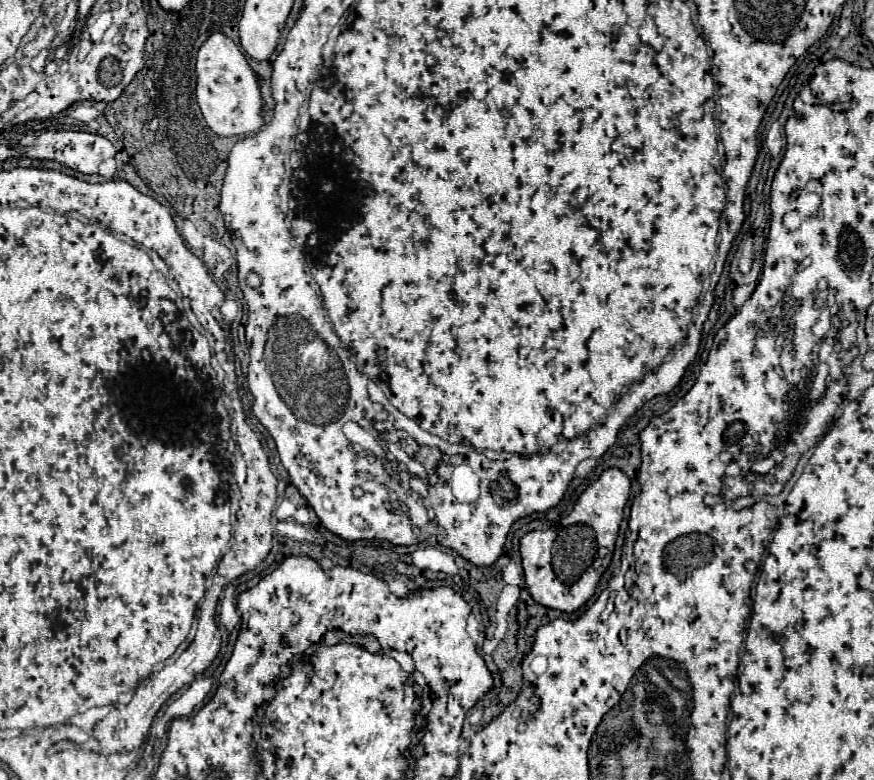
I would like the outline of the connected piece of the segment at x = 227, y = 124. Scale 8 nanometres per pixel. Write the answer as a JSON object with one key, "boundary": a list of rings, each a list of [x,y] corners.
{"boundary":[[[211,34],[197,52],[197,102],[207,126],[217,136],[243,136],[263,126],[257,74],[247,64],[237,44],[225,34]]]}

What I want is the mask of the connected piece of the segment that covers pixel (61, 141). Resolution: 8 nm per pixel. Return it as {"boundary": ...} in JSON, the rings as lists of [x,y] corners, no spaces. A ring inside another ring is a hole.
{"boundary":[[[45,132],[37,146],[25,148],[25,156],[37,160],[55,160],[81,174],[97,174],[101,162],[117,154],[115,146],[99,134],[89,132]]]}

